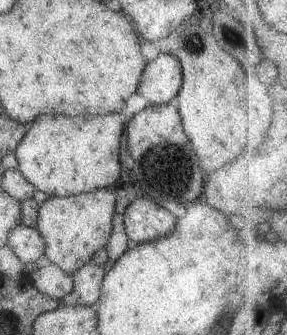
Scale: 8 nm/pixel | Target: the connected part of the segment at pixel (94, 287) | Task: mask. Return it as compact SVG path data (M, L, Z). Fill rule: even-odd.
M87 262L71 275L73 280L72 291L64 295L59 300L60 305L76 305L92 306L98 301L100 292L100 283L104 277L104 269L94 262Z

